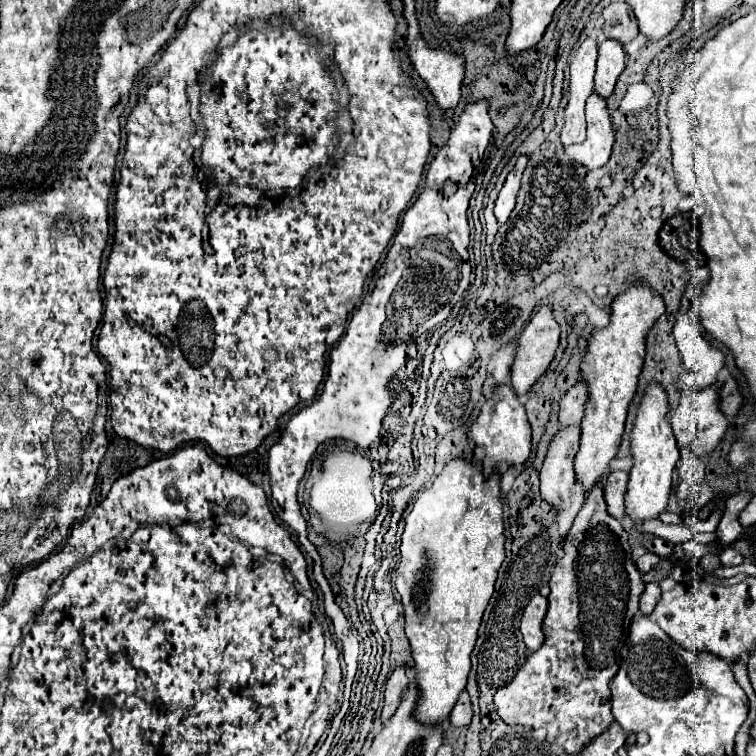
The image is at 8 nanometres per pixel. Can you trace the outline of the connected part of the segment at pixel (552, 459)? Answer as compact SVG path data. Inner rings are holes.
M580 425L560 427L548 445L548 453L540 469L540 497L558 513L564 513L570 507L570 489L576 481L572 463L580 435Z

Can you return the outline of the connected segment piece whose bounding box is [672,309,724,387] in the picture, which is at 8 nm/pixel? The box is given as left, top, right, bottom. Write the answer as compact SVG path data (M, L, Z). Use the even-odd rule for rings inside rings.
M692 309L676 315L672 335L682 353L682 363L694 375L694 387L712 385L724 367L724 353L706 341L704 329Z

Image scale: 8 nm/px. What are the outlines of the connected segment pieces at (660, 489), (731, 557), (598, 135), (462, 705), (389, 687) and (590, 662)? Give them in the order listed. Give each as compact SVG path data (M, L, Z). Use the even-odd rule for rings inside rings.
M650 381L644 389L644 397L636 409L636 419L630 435L632 469L626 493L626 515L630 521L638 523L644 519L658 519L666 509L672 491L672 473L678 461L678 445L674 439L672 425L668 421L668 395L656 381Z
M726 549L720 553L720 561L724 567L732 567L732 565L740 565L744 561L744 557L736 549Z
M596 93L586 99L586 123L586 139L578 145L566 147L564 153L570 161L580 163L582 167L592 171L602 167L610 159L614 145L614 129L610 113L606 109L606 99L600 99Z
M466 691L460 693L454 709L450 711L450 717L448 721L454 725L454 727L466 727L470 725L470 719L472 719L472 705L470 705L470 697Z
M396 667L396 671L392 671L392 675L388 677L386 685L384 685L384 707L382 707L382 723L388 723L388 719L392 717L392 713L398 707L400 695L402 691L408 687L408 675L404 667Z
M600 485L588 493L582 509L574 517L574 523L564 541L564 557L556 563L548 585L548 613L542 623L542 631L546 635L544 645L526 659L508 685L496 691L494 705L498 715L508 725L526 725L532 729L542 727L546 729L546 741L550 745L560 745L566 753L574 755L614 723L610 713L608 683L618 673L620 651L628 639L630 623L638 613L638 601L644 591L642 573L632 559L628 533L620 521L608 515Z

